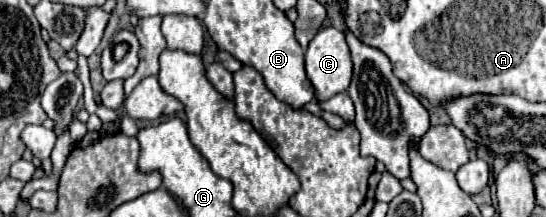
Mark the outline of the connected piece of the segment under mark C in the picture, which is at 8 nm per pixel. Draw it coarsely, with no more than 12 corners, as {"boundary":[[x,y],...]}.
{"boundary":[[321,28],[305,52],[317,100],[349,88],[345,34]]}

